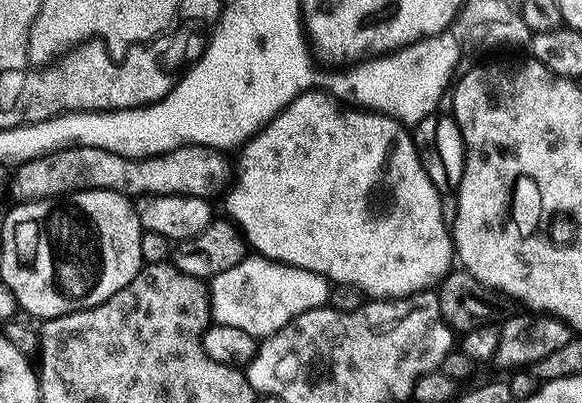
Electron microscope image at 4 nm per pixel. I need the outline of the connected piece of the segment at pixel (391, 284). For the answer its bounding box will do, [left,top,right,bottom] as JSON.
[224,89,455,301]

